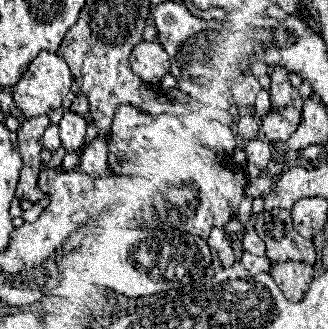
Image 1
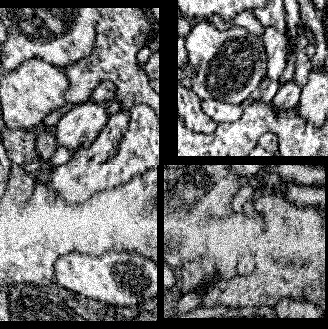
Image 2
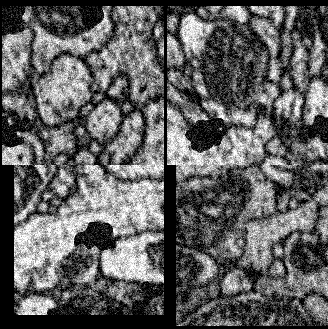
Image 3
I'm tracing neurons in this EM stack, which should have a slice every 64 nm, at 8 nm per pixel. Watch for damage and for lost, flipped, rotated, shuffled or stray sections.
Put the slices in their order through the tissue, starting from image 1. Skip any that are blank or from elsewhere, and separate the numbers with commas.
1, 3, 2

